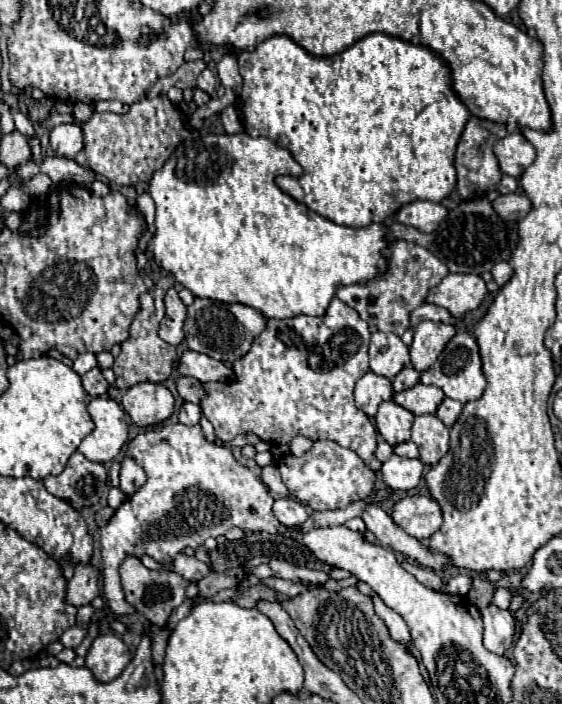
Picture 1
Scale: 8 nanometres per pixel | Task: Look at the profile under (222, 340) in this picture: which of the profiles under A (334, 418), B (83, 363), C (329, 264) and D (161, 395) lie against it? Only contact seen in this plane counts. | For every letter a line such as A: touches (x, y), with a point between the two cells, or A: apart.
A: touches (252, 343)
B: apart
C: touches (234, 302)
D: apart

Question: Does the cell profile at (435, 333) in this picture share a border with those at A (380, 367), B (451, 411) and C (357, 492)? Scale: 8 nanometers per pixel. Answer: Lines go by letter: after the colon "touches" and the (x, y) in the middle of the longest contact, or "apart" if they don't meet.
A: touches (409, 355)
B: apart
C: apart

